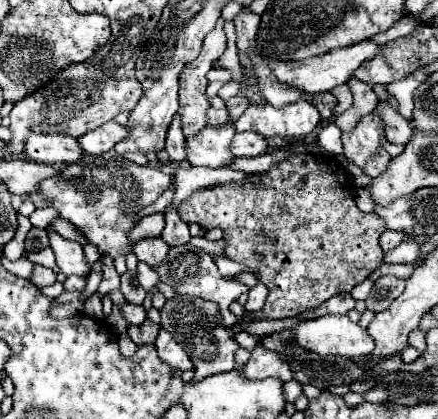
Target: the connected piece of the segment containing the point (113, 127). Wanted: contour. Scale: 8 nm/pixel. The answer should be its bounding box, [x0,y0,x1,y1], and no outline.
[77,121,127,155]

